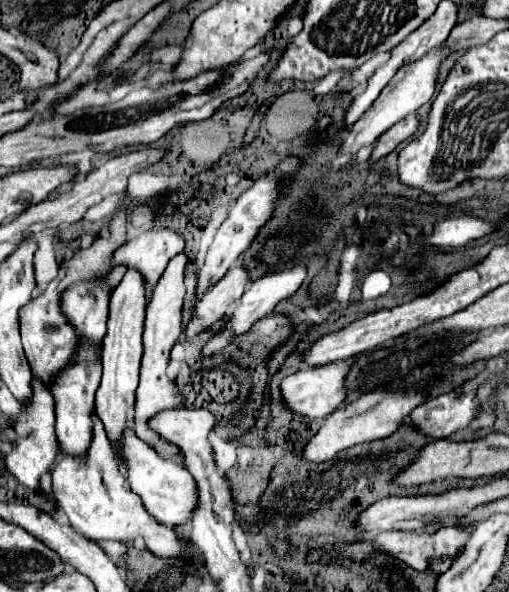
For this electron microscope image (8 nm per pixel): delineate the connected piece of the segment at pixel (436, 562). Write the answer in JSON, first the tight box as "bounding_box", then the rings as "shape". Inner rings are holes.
{"bounding_box":[427,548,463,574],"shape":[[[459,548],[453,556],[435,556],[435,558],[431,558],[427,570],[429,570],[431,574],[443,574],[445,570],[449,570],[451,562],[457,560],[457,554],[461,554],[461,550],[463,550],[463,548]]]}

